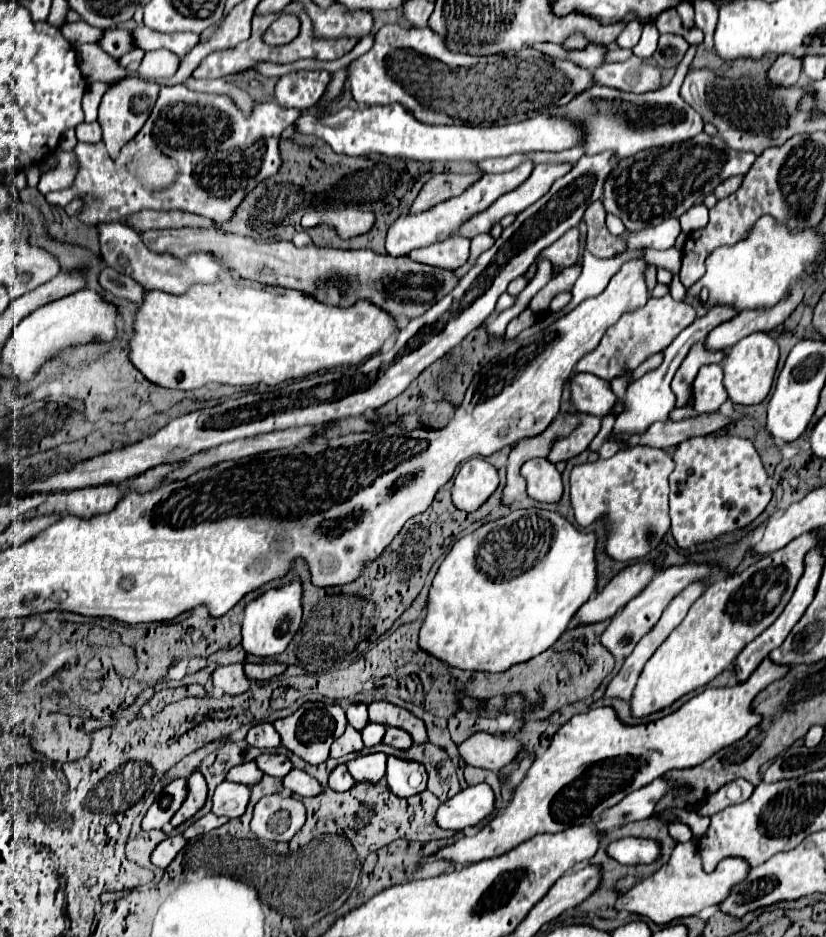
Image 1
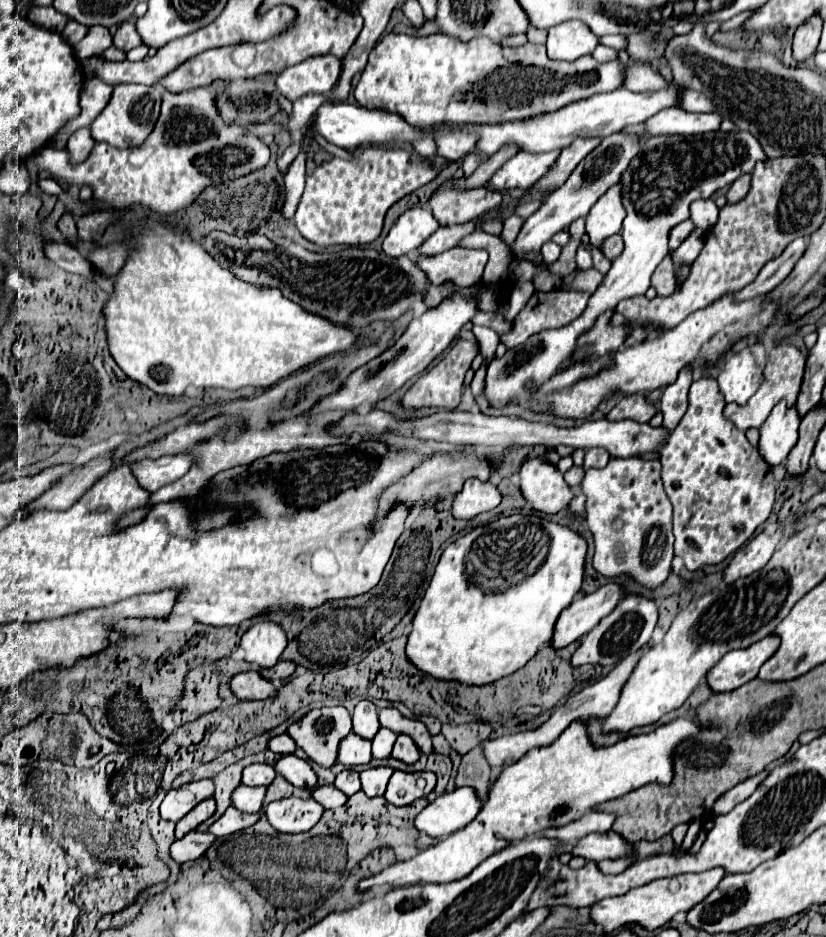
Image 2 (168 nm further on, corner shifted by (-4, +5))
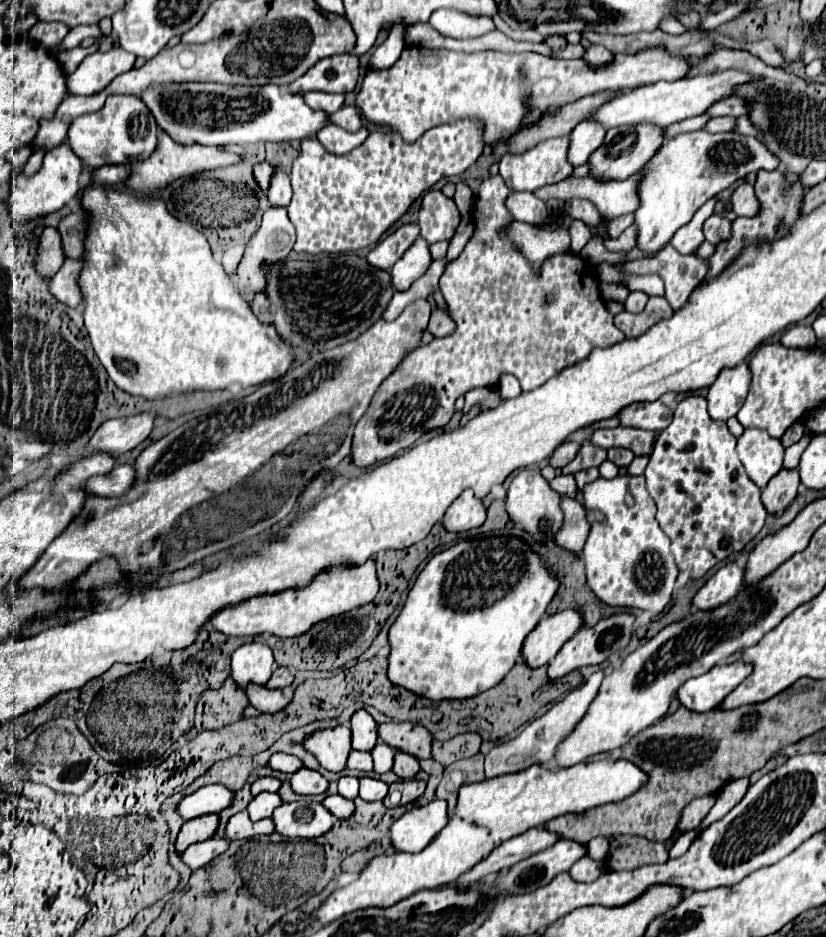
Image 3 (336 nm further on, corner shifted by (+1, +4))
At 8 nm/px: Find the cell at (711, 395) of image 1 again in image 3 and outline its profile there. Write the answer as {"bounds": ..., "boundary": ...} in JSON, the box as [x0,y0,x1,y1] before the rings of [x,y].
{"bounds":[645,395,767,579],"boundary":[[[691,395],[683,399],[673,415],[673,421],[657,437],[649,465],[645,469],[647,491],[657,505],[655,519],[663,533],[671,539],[671,553],[679,571],[687,571],[691,579],[703,577],[731,553],[739,553],[763,527],[767,511],[761,503],[761,489],[747,477],[735,453],[735,437],[723,421],[713,421],[707,413],[707,399]]]}

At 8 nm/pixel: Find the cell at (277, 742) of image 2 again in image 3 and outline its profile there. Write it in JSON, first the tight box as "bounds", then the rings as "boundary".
{"bounds":[269,753,303,775],"boundary":[[[273,753],[269,759],[269,767],[275,771],[281,771],[285,775],[293,775],[295,771],[299,771],[303,767],[301,759],[295,755],[287,755],[287,753]]]}

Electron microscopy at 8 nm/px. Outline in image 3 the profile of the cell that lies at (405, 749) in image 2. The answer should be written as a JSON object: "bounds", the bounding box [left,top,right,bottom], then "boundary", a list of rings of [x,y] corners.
{"bounds":[393,751,419,779],"boundary":[[[397,751],[395,755],[395,765],[393,765],[393,773],[401,779],[413,779],[419,773],[419,761],[407,753]]]}

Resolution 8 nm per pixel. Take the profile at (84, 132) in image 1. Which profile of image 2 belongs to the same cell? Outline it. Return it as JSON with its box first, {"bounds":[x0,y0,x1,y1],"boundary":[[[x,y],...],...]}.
{"bounds":[66,128,96,162],"boundary":[[[80,128],[70,136],[66,148],[70,150],[70,156],[72,156],[74,162],[82,162],[88,156],[88,152],[92,150],[94,144],[96,144],[96,140],[92,140],[90,128]]]}

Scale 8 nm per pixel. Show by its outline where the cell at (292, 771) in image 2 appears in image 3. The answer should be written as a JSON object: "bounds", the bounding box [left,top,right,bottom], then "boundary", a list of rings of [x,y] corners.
{"bounds":[291,767,329,795],"boundary":[[[303,767],[291,775],[291,787],[299,795],[319,795],[329,789],[329,781],[321,773]]]}

